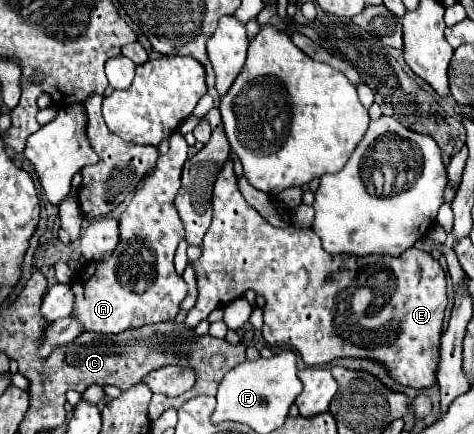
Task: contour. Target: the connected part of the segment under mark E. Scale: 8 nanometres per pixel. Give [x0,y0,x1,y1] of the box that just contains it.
[184,160,448,386]

